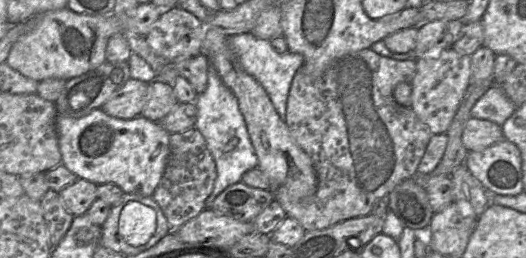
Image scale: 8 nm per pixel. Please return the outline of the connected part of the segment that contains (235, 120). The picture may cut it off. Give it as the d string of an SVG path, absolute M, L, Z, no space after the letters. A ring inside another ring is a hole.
M209 62L208 82L203 93L197 95L196 122L194 127L204 137L216 165L217 177L213 191L205 201L205 209L210 208L215 198L228 186L241 182L242 175L258 167L258 159L251 143L245 120L239 110L238 100L225 86Z

